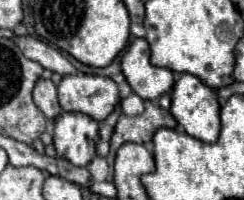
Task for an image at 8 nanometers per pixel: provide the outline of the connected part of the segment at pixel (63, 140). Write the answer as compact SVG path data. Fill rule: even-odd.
M60 113L54 119L54 149L58 157L86 167L96 157L98 123L84 113Z

